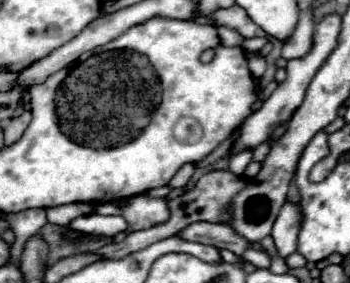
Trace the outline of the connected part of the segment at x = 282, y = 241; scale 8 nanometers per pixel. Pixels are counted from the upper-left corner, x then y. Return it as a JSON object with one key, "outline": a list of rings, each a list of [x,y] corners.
{"outline":[[[285,203],[281,207],[281,213],[279,213],[279,217],[277,217],[275,225],[273,225],[273,231],[271,231],[277,253],[281,257],[289,257],[295,251],[299,225],[301,225],[301,209],[299,209],[299,205]]]}

